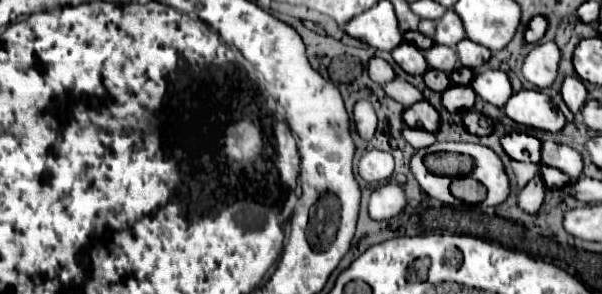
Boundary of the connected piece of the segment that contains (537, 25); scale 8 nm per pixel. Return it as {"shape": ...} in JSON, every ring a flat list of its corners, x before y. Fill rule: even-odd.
{"shape":[[535,16,533,22,527,26,527,36,535,36,535,42,545,34,545,28,547,28,547,22,543,16]]}

